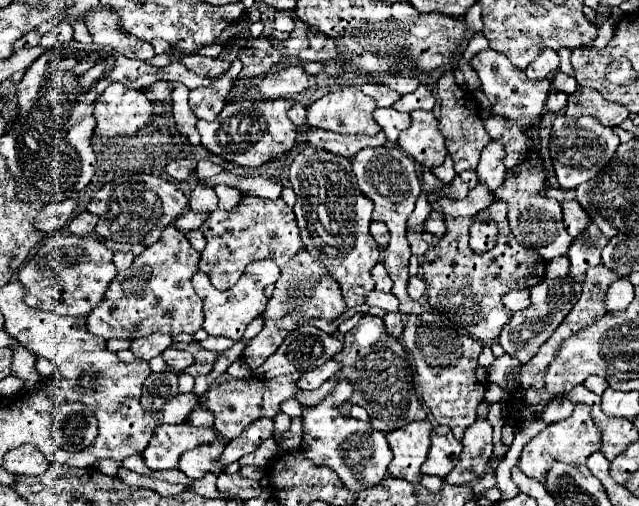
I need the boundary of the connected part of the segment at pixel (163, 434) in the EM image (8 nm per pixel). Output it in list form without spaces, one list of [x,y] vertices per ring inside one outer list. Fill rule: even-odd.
[[[188,422],[182,424],[162,424],[154,430],[154,436],[148,448],[142,452],[146,466],[152,470],[168,470],[176,468],[180,456],[192,448],[202,444],[210,444],[216,438],[222,438],[216,428],[192,426]]]

